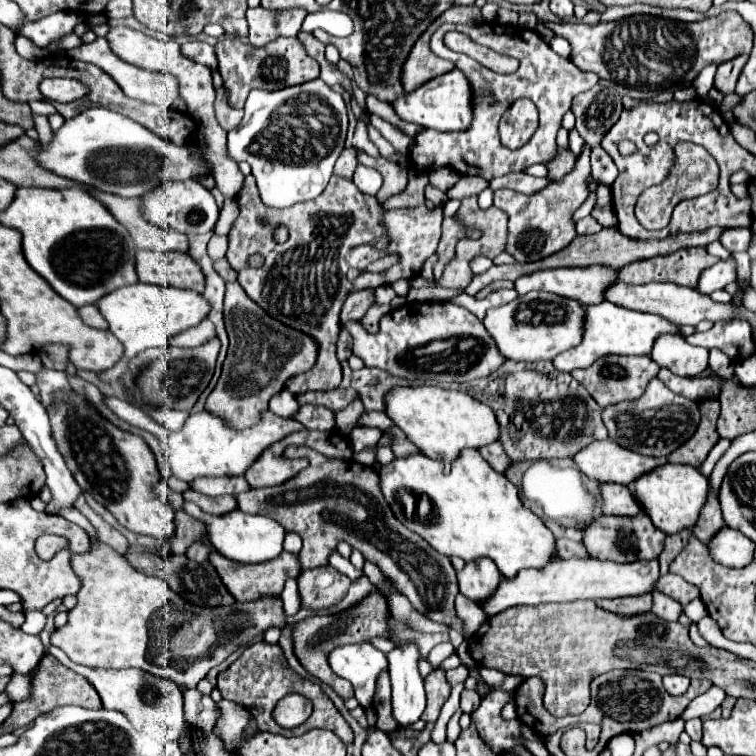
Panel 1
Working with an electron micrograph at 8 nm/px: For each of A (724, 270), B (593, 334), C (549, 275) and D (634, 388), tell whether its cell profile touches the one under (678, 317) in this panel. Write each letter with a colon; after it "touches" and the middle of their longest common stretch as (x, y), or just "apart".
A: touches (702, 292)
B: touches (642, 312)
C: touches (606, 288)
D: apart

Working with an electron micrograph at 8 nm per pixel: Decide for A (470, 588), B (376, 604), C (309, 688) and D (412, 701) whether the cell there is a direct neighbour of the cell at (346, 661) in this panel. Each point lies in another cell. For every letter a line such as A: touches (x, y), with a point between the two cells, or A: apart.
A: apart
B: touches (333, 670)
C: apart
D: touches (386, 661)

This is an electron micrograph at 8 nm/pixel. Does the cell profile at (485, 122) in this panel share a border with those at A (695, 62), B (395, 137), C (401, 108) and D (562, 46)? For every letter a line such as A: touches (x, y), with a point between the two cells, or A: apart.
A: touches (584, 70)
B: touches (410, 148)
C: touches (470, 107)
D: touches (556, 52)

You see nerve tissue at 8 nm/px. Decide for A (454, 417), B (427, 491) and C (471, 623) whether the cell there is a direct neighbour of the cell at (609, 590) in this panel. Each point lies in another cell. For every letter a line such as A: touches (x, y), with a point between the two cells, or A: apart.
A: apart
B: touches (525, 568)
C: touches (482, 610)

